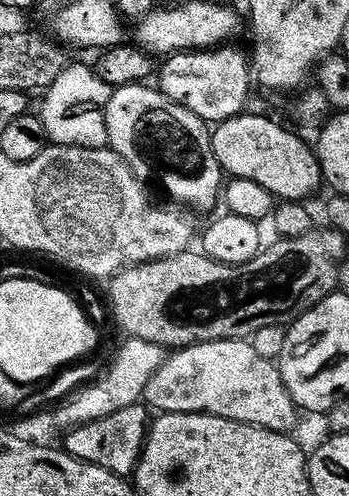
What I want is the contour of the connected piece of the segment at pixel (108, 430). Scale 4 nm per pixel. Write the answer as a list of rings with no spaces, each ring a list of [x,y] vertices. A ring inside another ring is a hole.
[[[139,401],[132,405],[124,405],[124,409],[116,409],[116,413],[108,413],[108,417],[93,419],[90,423],[84,423],[67,430],[66,443],[64,450],[72,457],[82,459],[85,463],[100,465],[112,473],[123,477],[130,477],[134,474],[134,464],[138,462],[138,453],[142,450],[142,444],[146,442],[146,433],[148,430],[148,408],[145,402]]]

